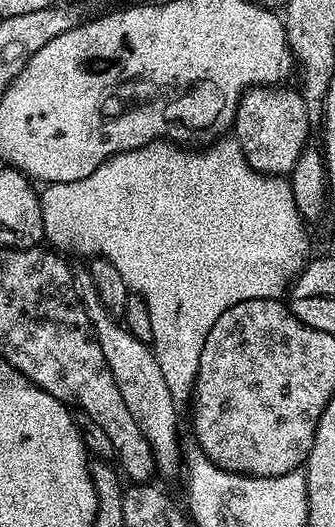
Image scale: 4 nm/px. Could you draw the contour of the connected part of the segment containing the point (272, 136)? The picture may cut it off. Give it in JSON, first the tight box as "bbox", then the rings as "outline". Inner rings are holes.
{"bbox":[233,87,313,175],"outline":[[[287,87],[248,89],[239,100],[233,122],[233,136],[238,141],[249,167],[264,175],[290,174],[297,155],[308,148],[307,132],[313,123],[307,114],[302,92]]]}

